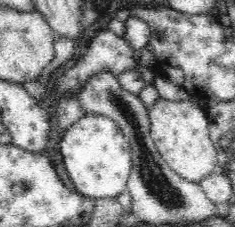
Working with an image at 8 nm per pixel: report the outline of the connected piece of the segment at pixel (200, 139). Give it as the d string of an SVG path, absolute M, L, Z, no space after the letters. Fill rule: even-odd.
M160 97L149 109L151 136L164 161L187 181L200 183L218 169L206 112L194 99L170 101Z

